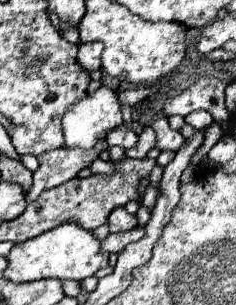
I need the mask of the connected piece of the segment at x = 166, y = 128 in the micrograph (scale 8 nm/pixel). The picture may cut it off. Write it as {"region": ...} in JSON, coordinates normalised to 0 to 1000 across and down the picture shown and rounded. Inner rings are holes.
{"region":[[[669,384],[653,403],[644,403],[653,430],[661,430],[661,482],[669,489],[720,489],[720,495],[754,495],[771,475],[780,475],[780,449],[763,430],[737,430],[720,410],[712,410],[712,384]]]}

